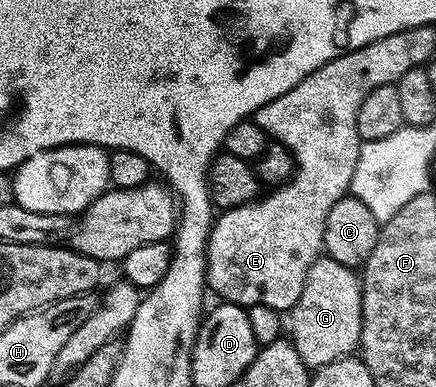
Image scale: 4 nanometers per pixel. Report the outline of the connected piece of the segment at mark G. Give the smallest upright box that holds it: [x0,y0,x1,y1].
[290,259,361,369]

